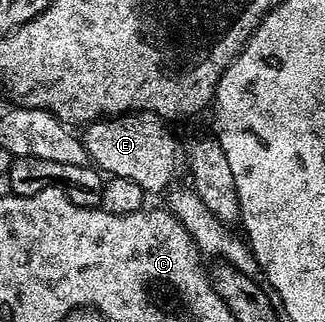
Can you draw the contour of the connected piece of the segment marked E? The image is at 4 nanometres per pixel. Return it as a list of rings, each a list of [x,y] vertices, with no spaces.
[[[130,112],[84,125],[83,143],[88,159],[102,173],[131,178],[153,194],[161,188],[161,172],[169,172],[177,164],[177,144],[165,127],[166,121],[152,112]]]

